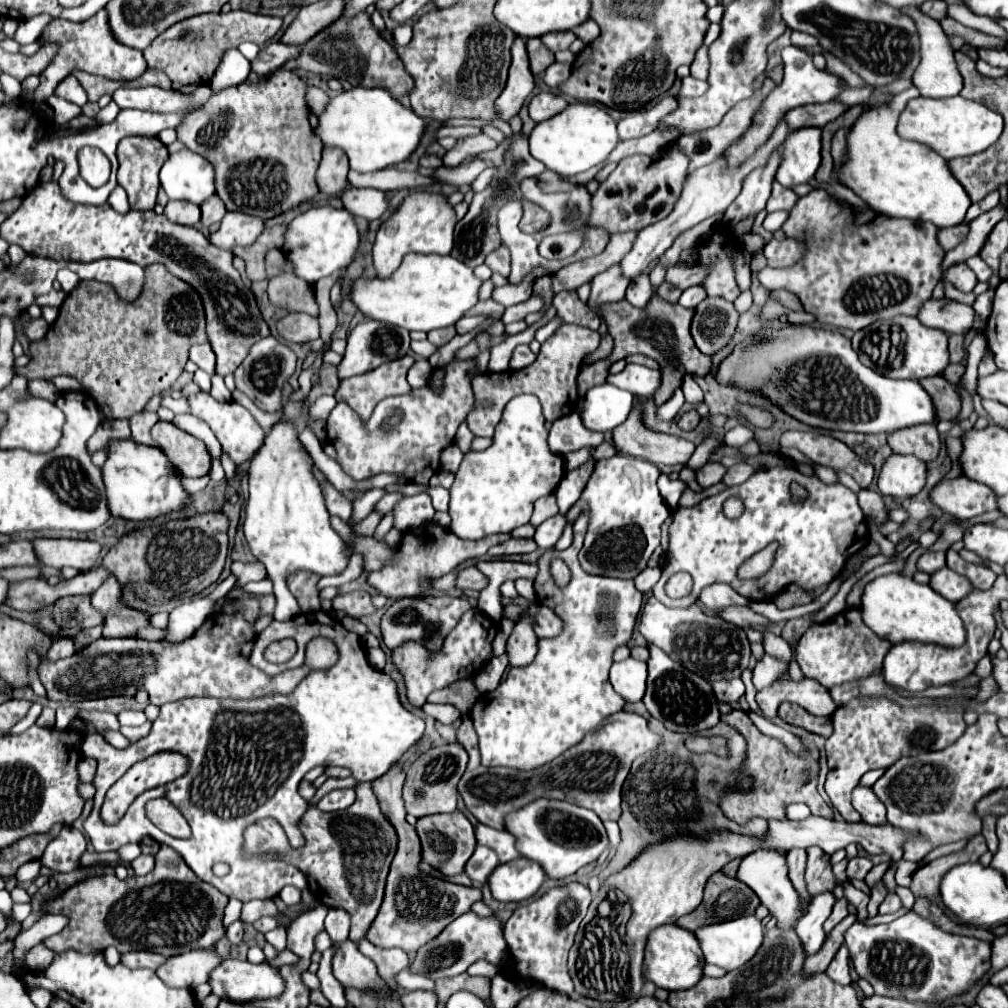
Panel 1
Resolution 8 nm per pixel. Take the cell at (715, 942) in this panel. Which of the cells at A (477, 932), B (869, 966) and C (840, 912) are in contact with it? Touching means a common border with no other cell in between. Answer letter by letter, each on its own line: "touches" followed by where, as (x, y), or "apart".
A: apart
B: apart
C: apart

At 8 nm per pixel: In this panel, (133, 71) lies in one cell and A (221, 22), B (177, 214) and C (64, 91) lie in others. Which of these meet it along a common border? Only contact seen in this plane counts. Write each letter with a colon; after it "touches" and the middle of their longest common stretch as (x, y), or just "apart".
A: touches (145, 59)
B: apart
C: touches (61, 82)

